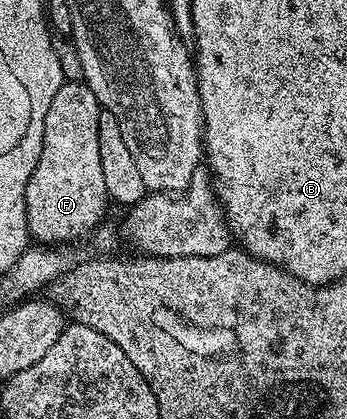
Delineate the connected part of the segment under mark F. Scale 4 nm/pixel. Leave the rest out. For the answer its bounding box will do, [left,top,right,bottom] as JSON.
[26,81,110,244]

